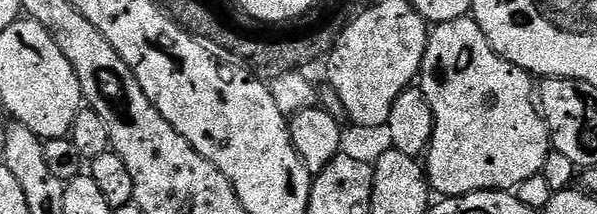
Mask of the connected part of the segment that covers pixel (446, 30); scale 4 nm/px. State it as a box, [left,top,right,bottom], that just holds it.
[421,16,553,198]

